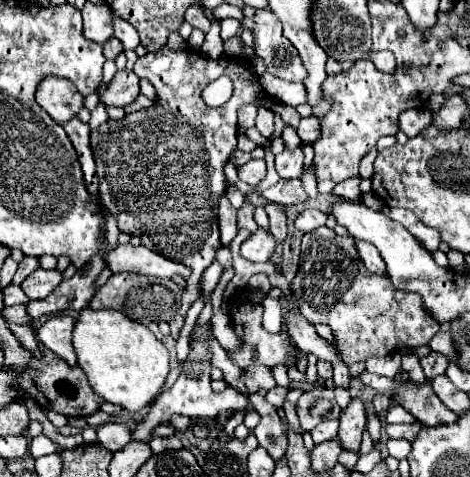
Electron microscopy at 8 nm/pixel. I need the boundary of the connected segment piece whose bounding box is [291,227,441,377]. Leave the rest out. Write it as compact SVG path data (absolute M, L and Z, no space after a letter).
M319 227L303 235L301 263L291 291L301 313L313 323L331 327L337 347L349 373L357 377L365 371L367 357L385 357L399 347L421 347L441 329L433 315L423 307L419 293L395 289L389 275L367 271L357 255L353 237L339 237L333 229Z

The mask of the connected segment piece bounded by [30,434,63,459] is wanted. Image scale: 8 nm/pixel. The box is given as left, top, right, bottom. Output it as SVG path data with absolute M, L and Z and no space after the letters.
M43 434L33 438L30 446L33 459L37 459L40 456L56 452L57 450L58 452L63 450L57 444L52 443L51 440Z

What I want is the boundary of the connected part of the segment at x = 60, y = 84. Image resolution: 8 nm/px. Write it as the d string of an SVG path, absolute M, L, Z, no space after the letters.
M49 75L39 83L35 99L57 123L69 121L83 107L83 95L79 95L77 87L69 79L55 75Z

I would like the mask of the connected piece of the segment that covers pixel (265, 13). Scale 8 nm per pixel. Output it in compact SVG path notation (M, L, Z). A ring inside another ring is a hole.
M257 9L253 21L255 55L263 59L267 71L285 81L303 81L307 71L303 69L295 47L283 37L279 19L269 9Z

